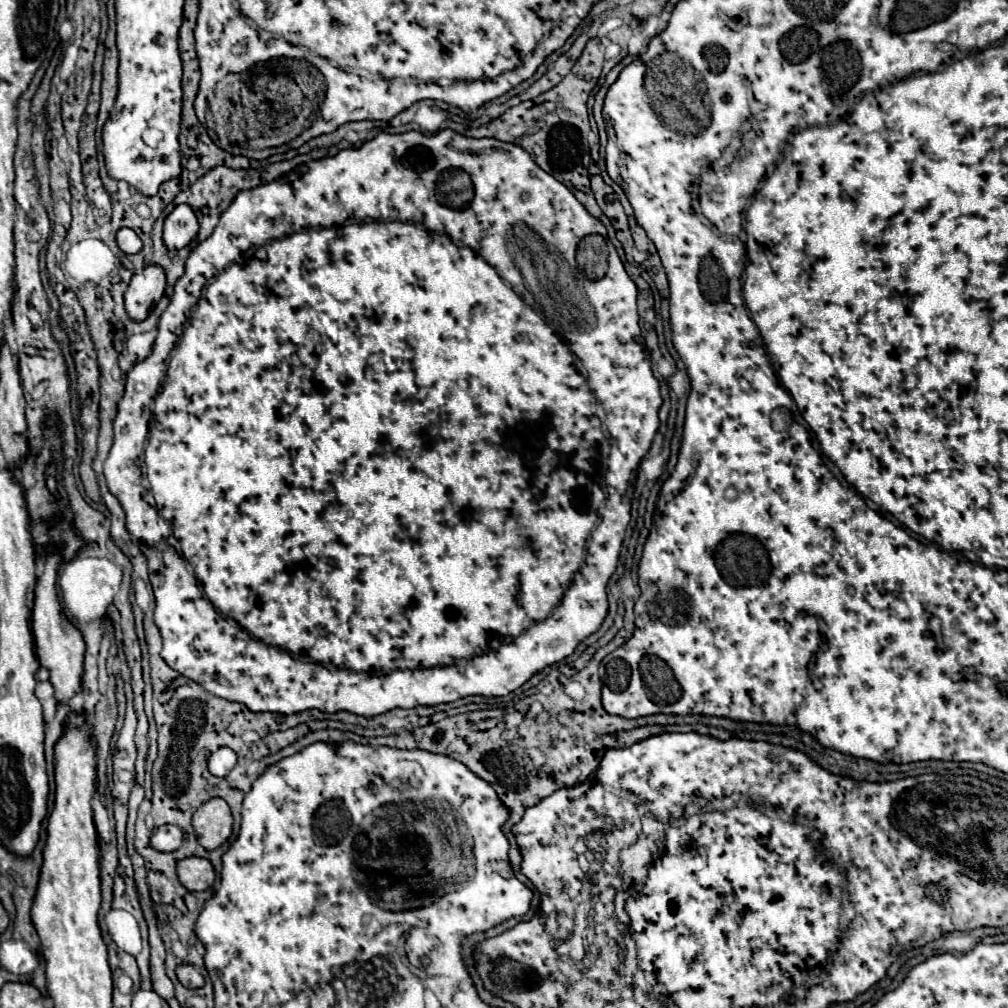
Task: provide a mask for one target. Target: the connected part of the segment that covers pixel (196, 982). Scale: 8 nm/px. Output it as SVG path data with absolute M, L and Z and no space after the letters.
M179 965L177 967L177 979L185 985L185 987L203 987L203 975L199 973L197 967L193 965Z

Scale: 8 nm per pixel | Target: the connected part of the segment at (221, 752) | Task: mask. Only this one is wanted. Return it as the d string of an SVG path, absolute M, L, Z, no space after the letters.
M219 747L215 753L209 755L207 759L207 765L209 765L209 771L215 775L215 777L227 777L229 771L235 767L237 763L237 755L235 751L231 751L229 747Z

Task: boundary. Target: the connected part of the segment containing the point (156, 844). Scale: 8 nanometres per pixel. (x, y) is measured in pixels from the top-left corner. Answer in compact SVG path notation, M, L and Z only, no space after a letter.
M163 825L163 827L157 827L157 831L151 835L151 841L149 845L155 849L155 851L163 851L163 853L169 853L169 851L175 851L183 841L183 831L175 825Z

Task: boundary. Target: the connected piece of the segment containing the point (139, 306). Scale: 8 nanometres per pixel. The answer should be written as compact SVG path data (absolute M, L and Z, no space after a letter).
M149 265L143 271L137 271L131 277L129 289L125 291L125 311L127 311L127 315L133 321L143 321L153 311L153 307L159 303L159 299L163 297L163 293L165 293L165 271L161 267Z

